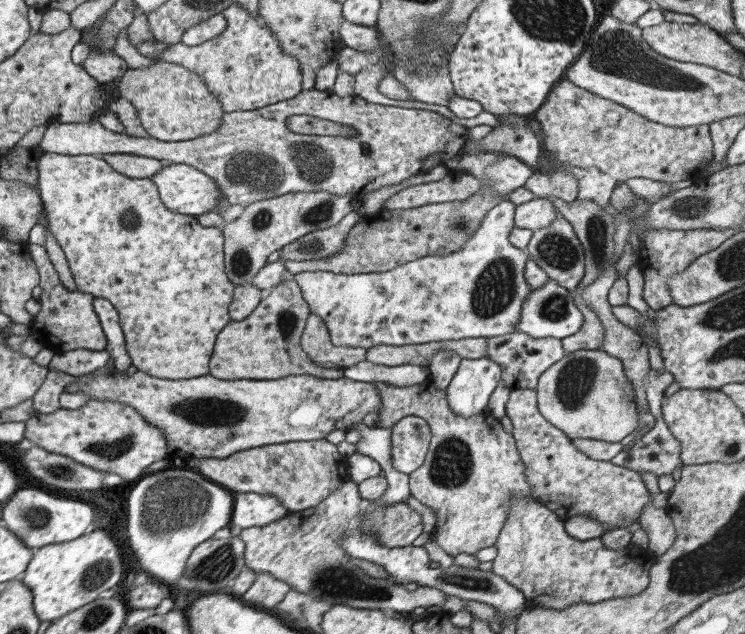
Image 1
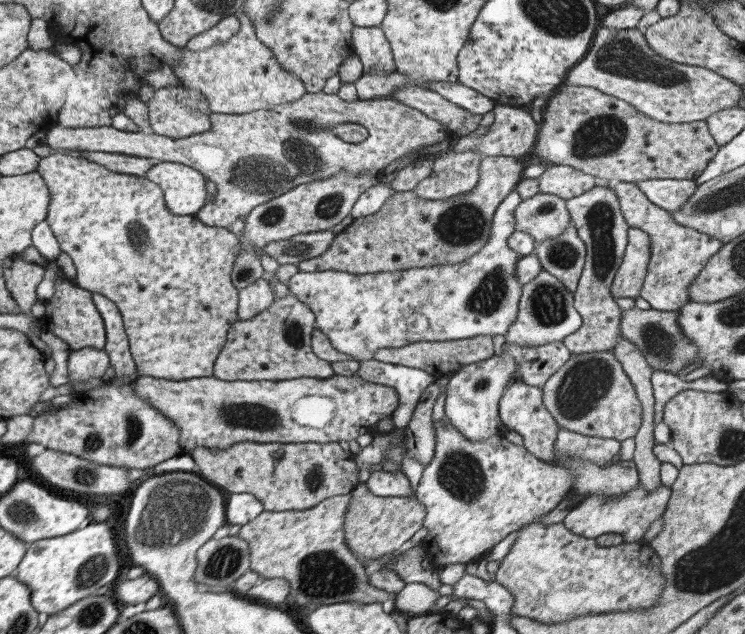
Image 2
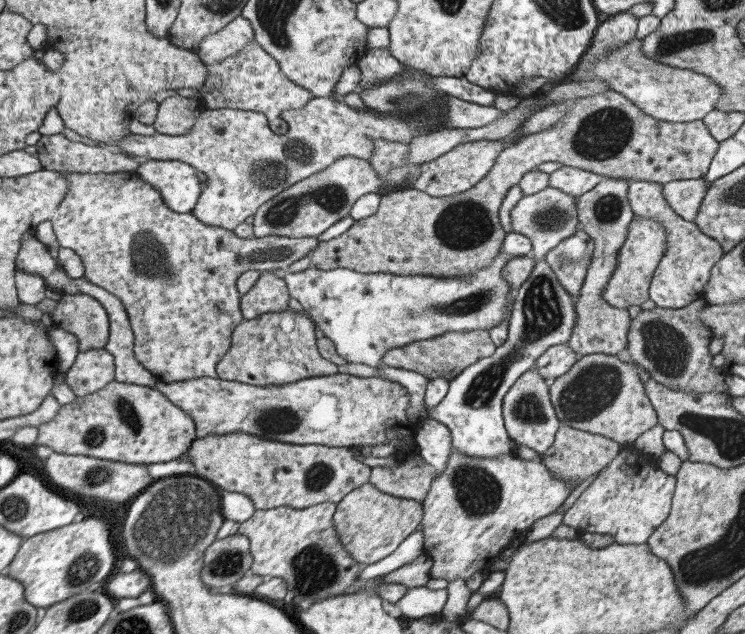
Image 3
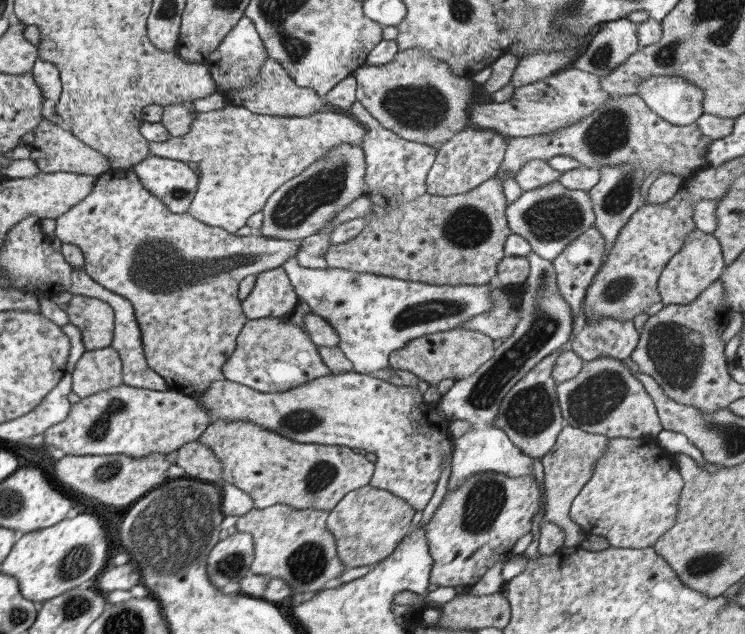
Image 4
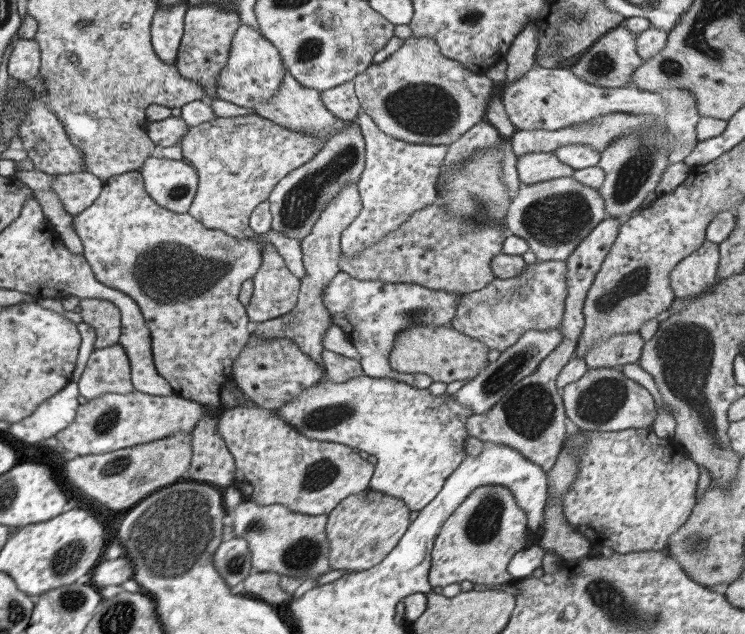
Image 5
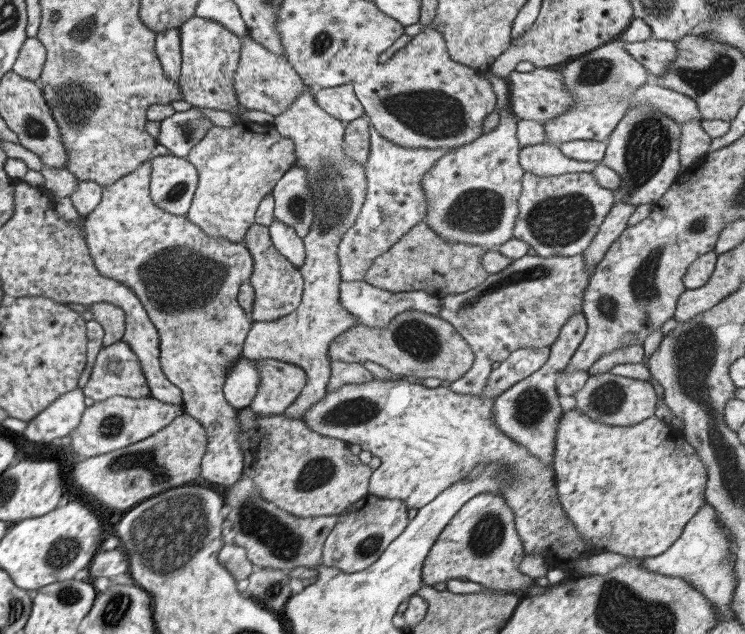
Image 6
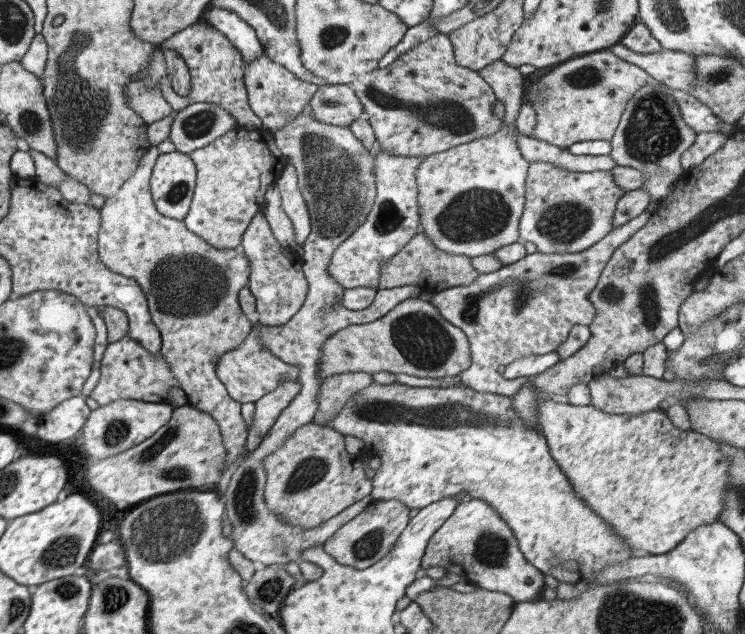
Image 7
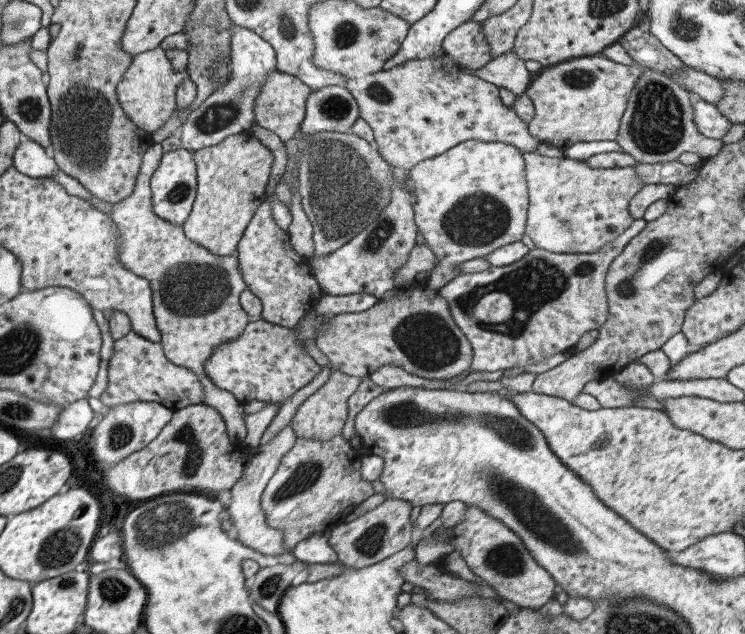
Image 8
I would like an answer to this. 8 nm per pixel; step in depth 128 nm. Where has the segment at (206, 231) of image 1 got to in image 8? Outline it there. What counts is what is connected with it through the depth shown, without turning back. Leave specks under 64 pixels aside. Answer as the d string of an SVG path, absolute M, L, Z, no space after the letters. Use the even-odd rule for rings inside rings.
M152 143L143 153L133 192L123 200L112 203L109 216L113 219L114 226L118 228L118 259L123 268L149 281L149 288L152 292L152 313L157 330L160 332L159 343L165 358L177 366L188 368L199 379L199 384L203 389L201 404L209 405L218 412L221 420L225 423L230 441L242 440L246 435L244 405L237 402L229 392L221 390L211 383L209 377L204 373L204 362L216 346L239 336L243 327L248 323L248 316L238 301L238 296L241 291L246 289L246 284L241 278L235 254L217 256L205 247L187 240L179 224L171 224L153 214L149 182L153 171L159 164L161 155L161 145Z

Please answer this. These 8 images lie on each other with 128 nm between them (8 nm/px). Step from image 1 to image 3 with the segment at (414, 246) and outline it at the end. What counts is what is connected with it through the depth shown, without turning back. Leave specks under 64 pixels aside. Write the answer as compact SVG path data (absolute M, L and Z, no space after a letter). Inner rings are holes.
M611 90L579 97L572 100L568 111L553 126L521 136L513 144L505 146L489 172L469 190L440 197L429 196L413 188L381 194L378 209L371 216L357 219L343 234L331 240L319 241L309 253L308 267L325 270L346 268L360 273L387 272L397 276L465 276L484 268L497 256L506 235L498 219L498 208L508 189L517 185L522 176L537 165L551 161L607 178L663 185L675 180L703 177L717 147L718 142L701 120L689 123L658 121L639 110L622 94Z

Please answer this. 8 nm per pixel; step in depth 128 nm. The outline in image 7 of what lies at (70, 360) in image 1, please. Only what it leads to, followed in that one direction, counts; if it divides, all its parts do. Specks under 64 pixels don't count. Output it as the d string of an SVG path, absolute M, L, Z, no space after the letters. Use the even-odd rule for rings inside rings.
M125 335L105 347L97 385L91 390L89 398L101 406L119 400L165 403L165 390L178 388L177 382L160 352L150 355L136 340Z

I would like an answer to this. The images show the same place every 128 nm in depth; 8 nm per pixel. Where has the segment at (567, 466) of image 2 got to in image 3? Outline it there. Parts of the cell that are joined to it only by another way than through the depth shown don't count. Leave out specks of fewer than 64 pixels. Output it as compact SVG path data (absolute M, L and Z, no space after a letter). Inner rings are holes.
M537 369L525 371L509 388L501 402L501 414L507 436L517 444L535 451L539 456L549 449L555 431L561 426L548 394L549 383Z

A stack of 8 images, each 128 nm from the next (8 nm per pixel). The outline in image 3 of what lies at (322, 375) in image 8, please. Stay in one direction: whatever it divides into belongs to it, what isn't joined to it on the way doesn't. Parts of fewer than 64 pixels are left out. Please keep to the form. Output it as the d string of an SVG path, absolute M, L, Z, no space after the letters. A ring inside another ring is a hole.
M486 330L451 331L432 339L418 340L406 344L404 347L390 348L382 356L381 363L403 370L412 370L426 376L429 380L441 377L449 381L470 364L481 358L491 356L494 348L495 345L491 343Z

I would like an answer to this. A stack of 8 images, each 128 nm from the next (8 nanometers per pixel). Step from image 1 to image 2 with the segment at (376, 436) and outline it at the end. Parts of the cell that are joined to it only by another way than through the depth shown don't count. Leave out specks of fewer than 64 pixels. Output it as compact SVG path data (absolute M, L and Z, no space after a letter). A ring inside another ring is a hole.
M363 360L359 362L359 369L355 374L359 378L366 380L369 383L379 383L381 386L389 386L395 389L395 394L398 396L398 405L395 407L395 411L392 413L392 426L393 428L386 434L390 436L390 444L387 444L387 449L383 453L382 460L388 459L399 466L399 469L393 472L400 471L400 460L402 458L402 449L398 442L396 442L396 434L399 429L403 429L407 426L413 415L413 410L415 405L418 404L423 389L425 389L431 381L435 380L430 374L427 374L424 370L419 370L418 368L409 368L407 366L399 366L387 364L385 362L379 362L378 360Z

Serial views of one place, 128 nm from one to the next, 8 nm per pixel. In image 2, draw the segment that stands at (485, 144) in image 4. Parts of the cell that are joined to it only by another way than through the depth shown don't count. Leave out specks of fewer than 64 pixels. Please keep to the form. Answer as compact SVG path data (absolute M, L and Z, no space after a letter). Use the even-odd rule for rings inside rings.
M445 151L434 159L430 173L411 191L419 198L445 200L475 187L478 182L479 152Z

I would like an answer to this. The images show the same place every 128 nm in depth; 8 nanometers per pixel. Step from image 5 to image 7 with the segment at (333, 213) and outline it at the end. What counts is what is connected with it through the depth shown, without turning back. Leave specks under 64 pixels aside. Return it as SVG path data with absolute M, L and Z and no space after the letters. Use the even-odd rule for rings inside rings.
M308 104L293 120L276 130L273 138L285 158L284 163L295 169L298 189L310 216L310 233L301 246L302 254L299 256L308 289L303 304L285 324L252 326L258 332L266 351L298 368L297 381L300 390L279 414L258 446L235 468L222 499L224 517L231 525L229 544L251 562L262 562L265 566L278 564L283 567L289 561L304 561L300 558L301 551L313 545L323 544L341 525L349 522L364 509L366 500L358 500L315 528L285 525L282 518L273 514L265 504L262 494L266 472L261 464L262 460L279 449L294 430L312 421L317 410L317 394L321 386L321 378L318 378L316 372L320 362L320 348L325 340L350 324L365 324L381 318L402 300L417 297L423 288L415 285L378 288L372 303L363 313L343 308L340 305L342 288L328 275L328 264L332 252L363 224L371 208L376 193L373 182L373 156L369 155L369 151L353 136L348 127L323 124L314 120Z

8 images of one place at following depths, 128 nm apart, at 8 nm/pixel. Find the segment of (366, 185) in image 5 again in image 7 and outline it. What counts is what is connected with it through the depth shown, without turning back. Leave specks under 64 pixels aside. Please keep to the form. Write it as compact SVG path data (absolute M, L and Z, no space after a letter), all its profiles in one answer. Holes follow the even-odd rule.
M381 148L373 160L376 193L366 220L332 252L328 264L328 275L342 289L365 287L376 291L381 267L420 230L414 172L423 157L399 155Z

